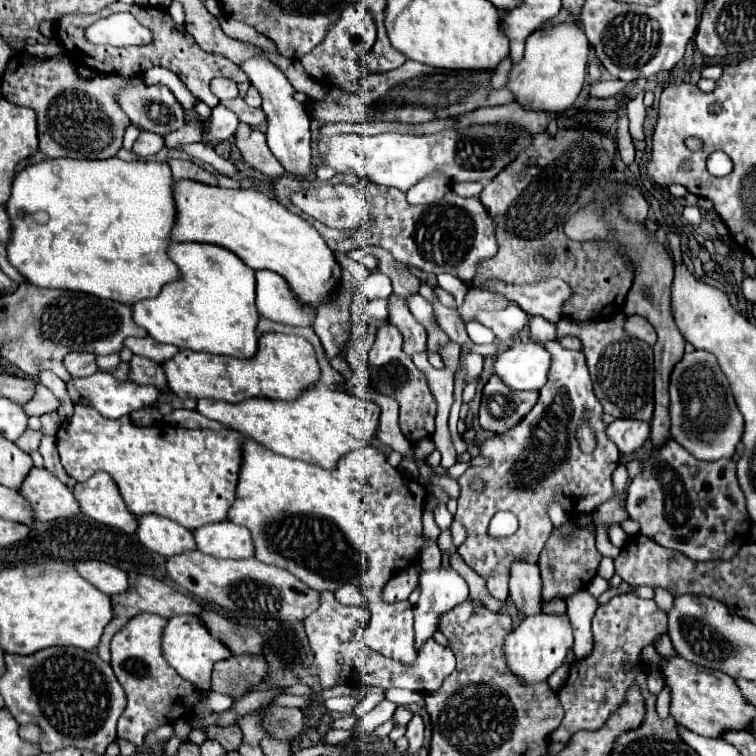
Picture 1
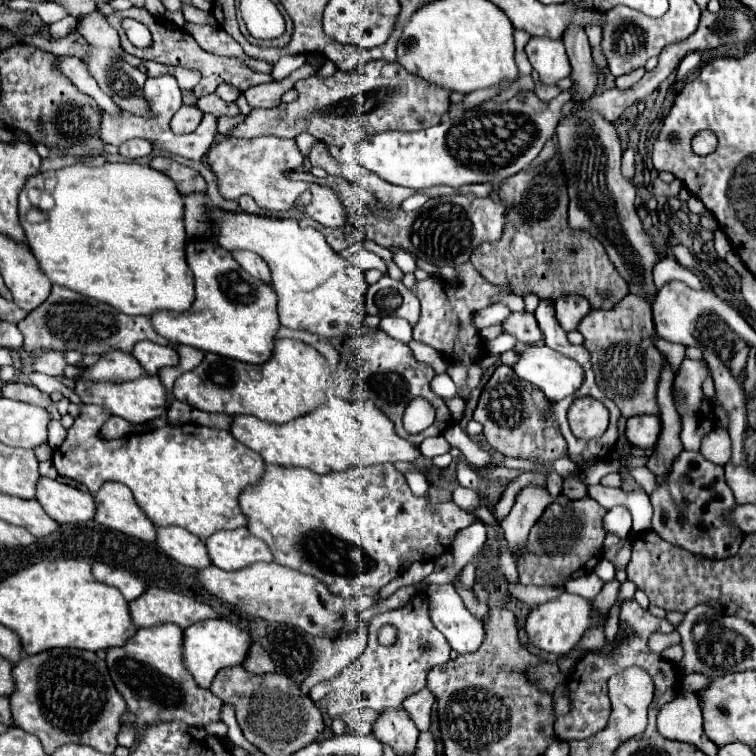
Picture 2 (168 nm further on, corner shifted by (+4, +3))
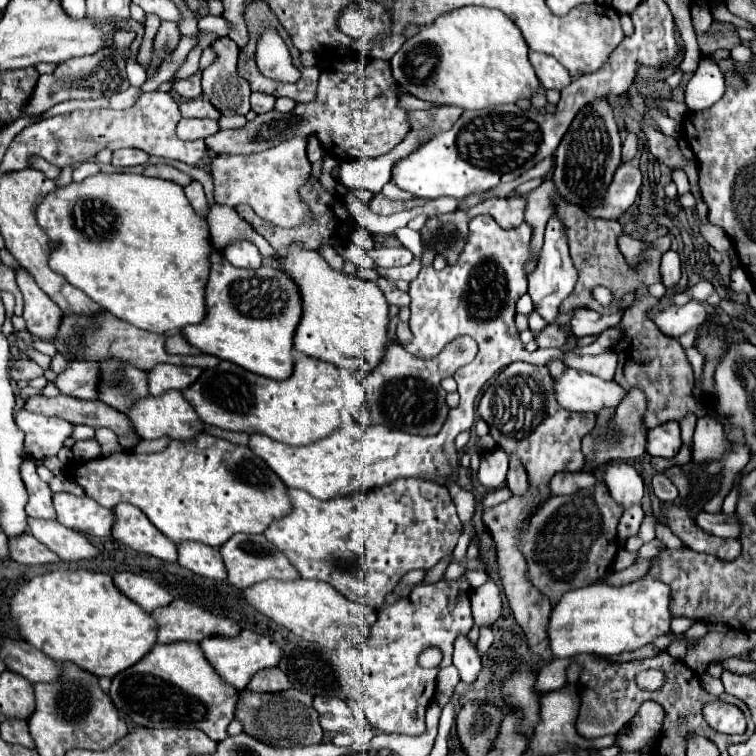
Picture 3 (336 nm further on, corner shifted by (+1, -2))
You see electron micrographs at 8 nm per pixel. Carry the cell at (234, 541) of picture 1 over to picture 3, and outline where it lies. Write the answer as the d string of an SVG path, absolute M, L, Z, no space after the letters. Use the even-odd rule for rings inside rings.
M237 533L233 535L225 545L219 547L223 563L227 567L227 581L231 585L235 585L237 589L245 589L253 583L265 581L265 579L297 579L299 573L297 569L287 561L287 557L283 553L279 553L263 535L245 535L245 533Z

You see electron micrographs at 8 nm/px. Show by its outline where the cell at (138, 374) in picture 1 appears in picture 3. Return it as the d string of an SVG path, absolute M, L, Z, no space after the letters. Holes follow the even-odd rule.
M69 361L67 369L57 377L55 385L63 395L77 399L97 399L99 395L99 365L95 361Z

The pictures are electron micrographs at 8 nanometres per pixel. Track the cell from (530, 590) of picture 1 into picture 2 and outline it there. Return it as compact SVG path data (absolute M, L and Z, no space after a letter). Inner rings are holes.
M524 486L518 496L516 502L512 506L512 512L508 514L508 518L502 524L506 538L512 546L512 554L514 558L518 558L520 548L524 546L526 538L528 538L528 530L534 526L534 522L542 516L542 512L546 510L546 506L552 502L554 498L550 496L546 486Z

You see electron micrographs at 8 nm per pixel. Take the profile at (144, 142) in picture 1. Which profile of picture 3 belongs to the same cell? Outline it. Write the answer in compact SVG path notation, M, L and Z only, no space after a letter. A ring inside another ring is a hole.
M117 149L113 153L113 165L115 167L133 167L133 165L143 165L149 161L149 155L143 153L141 149Z

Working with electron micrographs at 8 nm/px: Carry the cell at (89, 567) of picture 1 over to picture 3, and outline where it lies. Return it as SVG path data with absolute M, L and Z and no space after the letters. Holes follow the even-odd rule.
M121 571L113 575L113 583L115 587L129 597L133 603L137 603L143 611L153 611L157 607L163 607L167 603L171 603L171 595L157 585L153 579L143 577L143 575L135 575L131 571Z

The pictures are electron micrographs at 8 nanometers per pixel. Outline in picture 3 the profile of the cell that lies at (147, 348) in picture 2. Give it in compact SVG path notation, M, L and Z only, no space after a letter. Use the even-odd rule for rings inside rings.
M159 363L147 371L147 383L151 395L161 395L169 389L185 389L201 375L199 367Z

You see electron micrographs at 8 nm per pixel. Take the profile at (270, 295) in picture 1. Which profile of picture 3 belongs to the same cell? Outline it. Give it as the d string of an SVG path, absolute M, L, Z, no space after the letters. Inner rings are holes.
M241 241L241 243L233 243L223 251L225 259L239 269L259 269L263 263L263 257L259 253L259 249L249 243L249 241Z

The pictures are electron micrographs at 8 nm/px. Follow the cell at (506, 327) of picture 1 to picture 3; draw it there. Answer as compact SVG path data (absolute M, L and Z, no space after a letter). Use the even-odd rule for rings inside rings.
M547 325L545 329L533 333L533 337L539 347L563 347L567 343L567 337L563 337L563 331L555 329L555 325Z

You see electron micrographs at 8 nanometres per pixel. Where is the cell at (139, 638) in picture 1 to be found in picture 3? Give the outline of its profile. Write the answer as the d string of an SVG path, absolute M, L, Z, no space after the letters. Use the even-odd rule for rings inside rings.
M155 643L153 649L129 669L111 679L111 699L119 711L125 711L133 723L143 727L189 727L205 731L213 741L227 737L227 725L233 719L237 691L223 683L207 663L197 643Z

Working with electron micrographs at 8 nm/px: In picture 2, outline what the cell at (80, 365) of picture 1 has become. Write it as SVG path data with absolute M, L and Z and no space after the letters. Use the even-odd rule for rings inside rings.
M42 352L32 360L32 370L34 372L42 372L48 376L62 376L66 368L66 360L62 358L62 352Z

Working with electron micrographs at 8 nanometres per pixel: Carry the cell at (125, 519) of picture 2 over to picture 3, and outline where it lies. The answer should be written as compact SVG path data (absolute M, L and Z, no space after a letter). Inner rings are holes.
M119 503L113 507L115 523L113 523L113 537L131 549L139 553L147 553L153 557L159 557L163 561L175 561L177 557L177 545L163 537L151 521L147 521L147 515L141 513L135 505Z

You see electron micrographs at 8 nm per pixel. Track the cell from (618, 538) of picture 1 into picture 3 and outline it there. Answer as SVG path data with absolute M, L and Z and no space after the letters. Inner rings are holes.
M625 461L609 463L599 469L599 475L601 475L603 483L609 487L611 497L623 509L629 509L629 507L641 503L645 485L643 485L641 475L637 473L637 469L631 463L625 463Z

